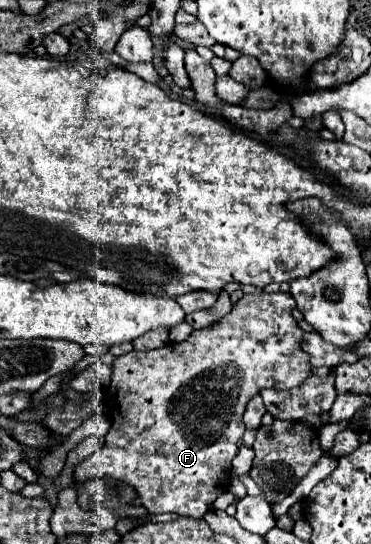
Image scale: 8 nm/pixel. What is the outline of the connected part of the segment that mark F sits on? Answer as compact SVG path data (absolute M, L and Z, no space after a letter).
M290 293L244 295L218 325L194 331L182 343L166 343L160 349L130 351L118 357L112 365L112 427L106 433L106 445L82 461L74 469L74 477L120 479L138 491L142 505L150 513L176 513L196 519L208 513L216 497L228 489L230 465L244 435L242 413L250 397L260 393L262 387L298 387L310 375L308 355L300 349L304 331L290 313L294 307L296 303Z

